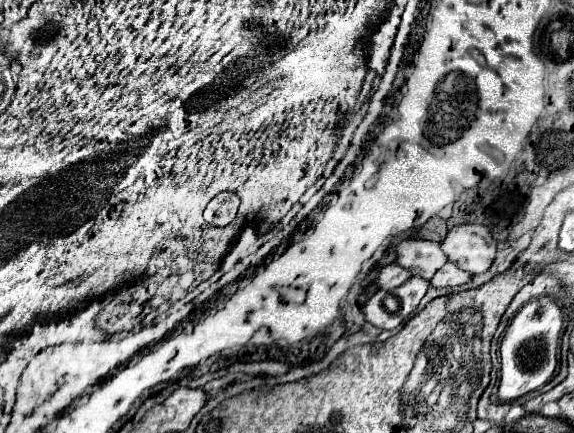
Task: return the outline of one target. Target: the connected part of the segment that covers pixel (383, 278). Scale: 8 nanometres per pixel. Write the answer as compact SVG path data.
M389 264L389 266L381 268L377 284L379 284L379 288L383 288L383 290L393 290L393 288L405 284L411 276L413 276L413 274L411 274L409 270L401 268L401 266L397 266L397 264Z

